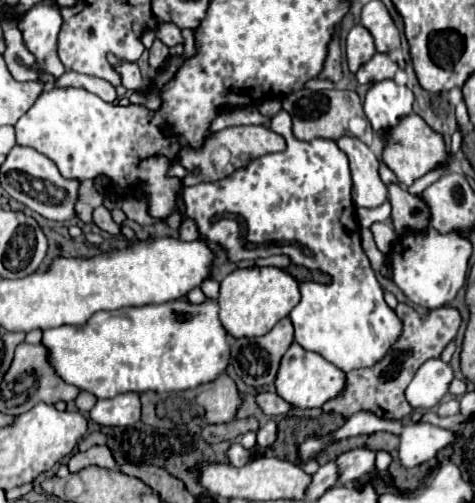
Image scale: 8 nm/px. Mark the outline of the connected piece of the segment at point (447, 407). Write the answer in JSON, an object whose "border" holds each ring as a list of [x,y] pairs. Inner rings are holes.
{"border":[[[451,398],[447,402],[441,402],[439,408],[437,408],[437,414],[443,418],[443,416],[453,416],[459,412],[459,400],[457,398]]]}

